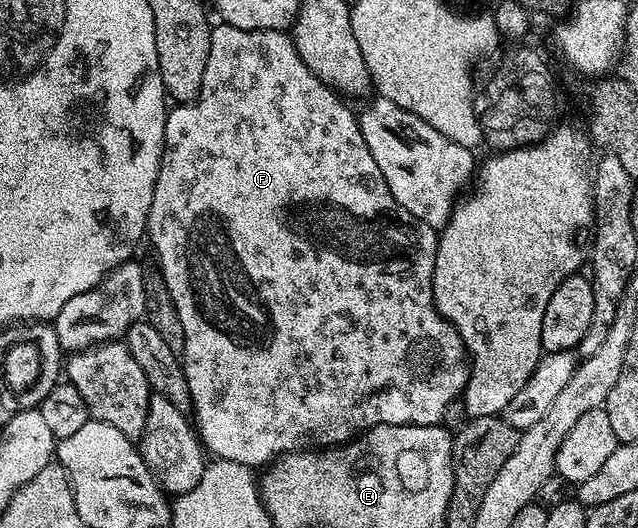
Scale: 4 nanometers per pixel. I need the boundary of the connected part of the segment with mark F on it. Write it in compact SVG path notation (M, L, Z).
M218 22L211 30L211 49L207 57L207 69L203 69L203 85L201 92L192 103L182 103L174 106L165 116L165 148L161 154L159 173L155 177L155 193L151 197L149 220L145 222L147 239L153 242L153 251L161 262L159 272L167 289L170 291L171 301L175 311L183 323L183 332L186 333L186 349L183 358L187 385L190 386L192 399L192 414L195 418L195 430L203 444L204 450L210 456L227 461L239 461L243 465L254 469L268 465L274 458L287 451L304 451L306 449L324 449L348 443L357 438L362 431L379 425L438 425L446 418L449 406L462 398L465 386L469 380L470 360L467 358L464 341L459 337L457 328L449 323L437 311L433 303L433 270L435 269L435 253L437 252L438 232L429 223L422 223L411 213L407 213L391 197L387 181L375 165L375 157L371 157L371 149L367 149L367 141L363 141L363 133L358 116L345 103L338 92L328 83L311 73L307 65L299 57L292 38L283 31L248 31L235 29L235 25Z

